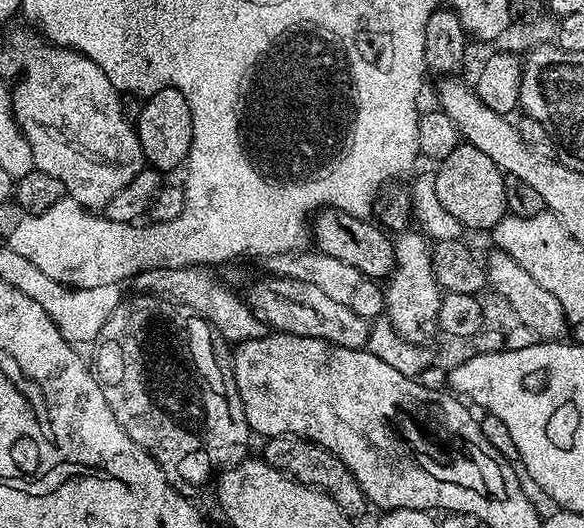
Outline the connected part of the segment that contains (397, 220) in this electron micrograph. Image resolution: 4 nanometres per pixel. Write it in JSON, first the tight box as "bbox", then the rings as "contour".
{"bbox":[381,195,444,344],"contour":[[[395,195],[388,201],[387,212],[381,220],[382,226],[388,232],[394,233],[395,244],[395,270],[385,283],[385,315],[390,319],[399,337],[414,344],[422,344],[426,335],[436,334],[444,292],[435,281],[431,260],[432,244],[422,230],[412,226],[413,207],[408,196],[403,195]]]}

